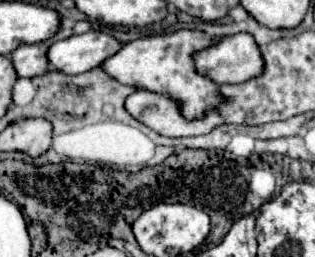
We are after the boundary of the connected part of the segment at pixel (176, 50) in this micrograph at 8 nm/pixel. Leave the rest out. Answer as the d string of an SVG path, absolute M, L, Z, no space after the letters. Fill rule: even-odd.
M178 30L172 34L144 36L124 44L116 56L110 56L102 64L102 68L120 84L172 98L180 106L180 112L186 120L202 120L208 112L218 110L224 96L220 94L220 86L212 78L196 70L194 54L214 46L216 42L216 38L210 38L202 30Z

